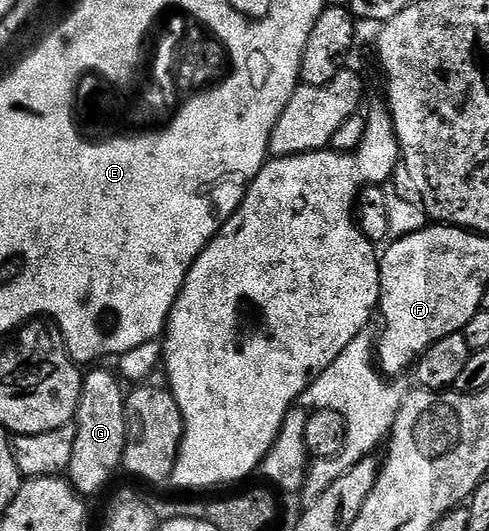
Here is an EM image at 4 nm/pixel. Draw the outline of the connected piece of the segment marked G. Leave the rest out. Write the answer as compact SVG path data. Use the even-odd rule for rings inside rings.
M92 369L84 375L84 384L82 385L82 393L80 394L80 407L76 410L76 417L74 420L74 426L76 428L76 436L74 437L74 454L70 456L70 465L68 466L66 472L66 478L69 483L71 483L73 489L78 492L81 496L89 497L88 495L96 495L108 482L112 479L112 474L117 470L121 470L122 464L124 462L124 450L126 449L126 405L124 400L126 398L126 387L122 382L122 379L115 370L111 371L96 371L100 369Z

